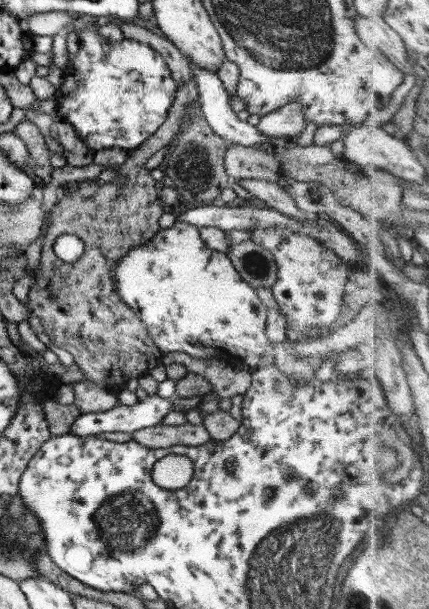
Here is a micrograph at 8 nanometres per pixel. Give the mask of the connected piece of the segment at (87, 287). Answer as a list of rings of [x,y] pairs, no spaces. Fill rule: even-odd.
[[[120,18],[98,20],[102,24],[118,25],[125,39],[148,45],[162,56],[177,85],[175,99],[163,124],[131,151],[122,165],[113,168],[115,176],[108,183],[82,180],[64,189],[59,184],[57,201],[47,216],[39,264],[28,289],[26,303],[31,313],[40,320],[41,328],[50,343],[68,351],[74,363],[82,367],[83,379],[93,381],[99,388],[116,394],[130,377],[146,374],[161,363],[162,353],[153,344],[146,326],[119,298],[109,269],[130,248],[146,244],[160,229],[156,222],[165,208],[156,195],[149,170],[143,165],[155,151],[170,145],[183,125],[186,109],[197,99],[198,90],[185,57],[159,32],[147,31]],[[63,233],[75,235],[82,241],[83,251],[78,261],[66,263],[54,256],[54,239]]]

